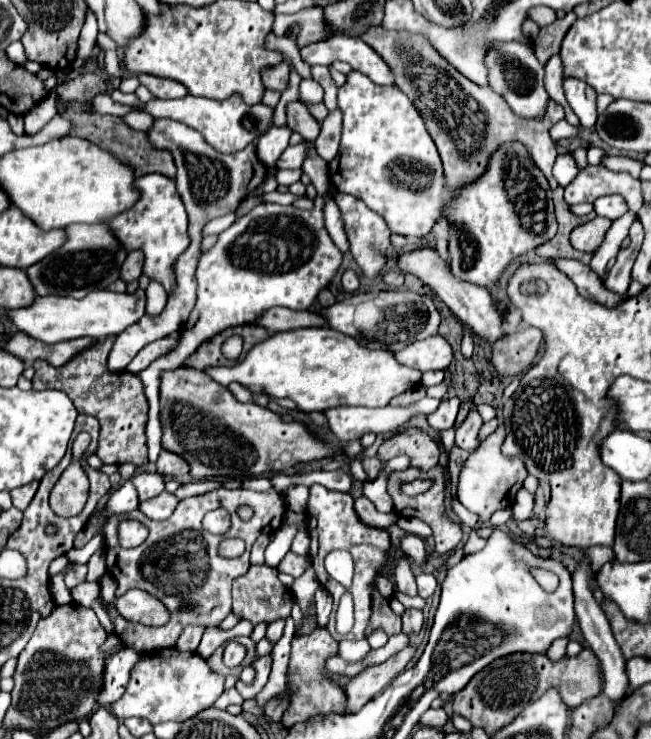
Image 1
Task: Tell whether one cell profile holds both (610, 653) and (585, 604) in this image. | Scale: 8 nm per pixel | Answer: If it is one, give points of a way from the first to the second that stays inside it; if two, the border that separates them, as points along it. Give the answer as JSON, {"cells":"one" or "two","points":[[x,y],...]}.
{"cells":"one","points":[[593,613]]}

